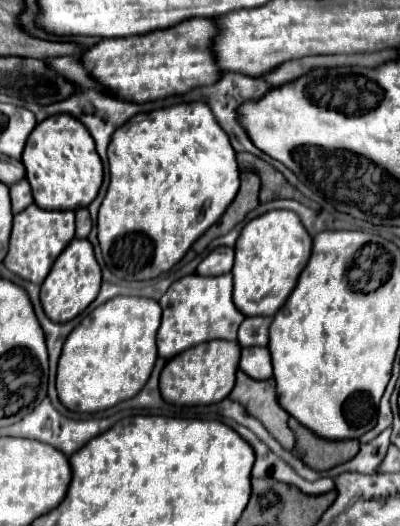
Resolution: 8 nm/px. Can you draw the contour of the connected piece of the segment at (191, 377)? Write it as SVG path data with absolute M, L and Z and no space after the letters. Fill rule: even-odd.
M209 341L183 351L181 355L167 361L159 377L159 391L167 403L173 405L213 405L223 401L233 385L235 373L241 357L241 347L237 341Z

